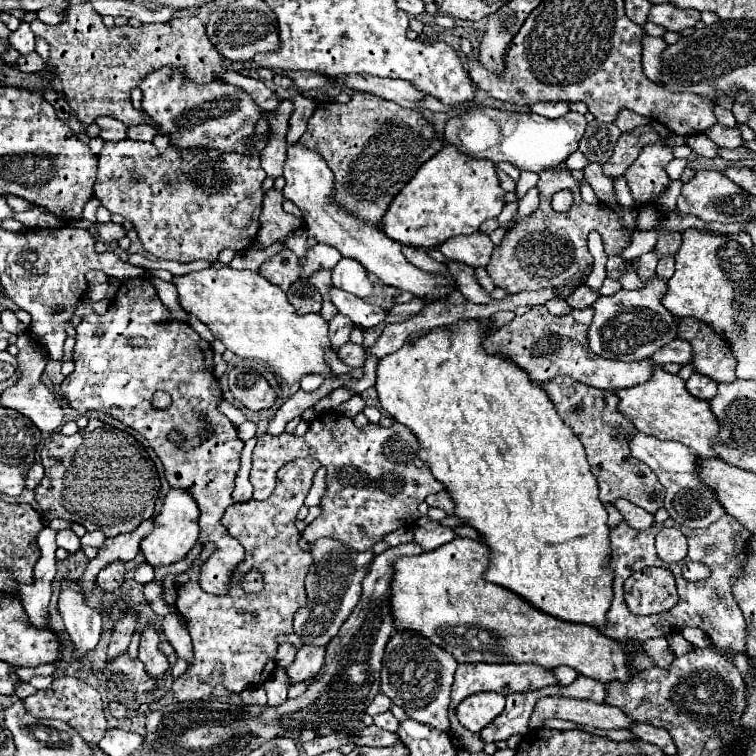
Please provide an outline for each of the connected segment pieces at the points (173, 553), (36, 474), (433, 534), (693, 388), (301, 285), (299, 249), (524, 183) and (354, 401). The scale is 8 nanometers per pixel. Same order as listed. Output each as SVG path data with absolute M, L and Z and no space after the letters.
M171 489L163 503L163 509L155 521L157 521L157 525L155 525L153 533L145 541L141 541L141 551L147 559L147 563L153 567L163 567L163 565L173 565L173 563L185 559L187 553L191 551L191 547L199 539L199 507L193 501L193 497L185 491Z
M35 463L33 465L33 469L29 469L29 477L27 477L27 489L31 489L31 491L35 491L35 487L41 483L41 479L43 479L43 467L41 467L41 463Z
M421 517L413 525L413 531L415 531L417 543L423 545L425 551L435 551L437 547L455 539L455 531L441 527L437 521L427 521L427 517Z
M693 373L687 381L687 391L697 399L711 401L717 395L717 381L709 381L709 377L701 377L699 373Z
M303 279L295 281L289 287L287 299L299 313L311 313L311 311L319 313L319 309L321 309L321 293Z
M299 229L297 233L293 233L293 235L289 235L283 243L291 249L291 251L295 251L295 255L299 257L299 261L303 261L305 257L307 257L307 249L305 249L305 241L307 241L307 231L305 229Z
M522 171L519 180L516 182L517 202L526 194L526 192L535 187L539 180L537 173Z
M353 395L349 401L341 403L341 405L337 407L337 411L343 413L343 415L349 415L351 419L355 419L355 415L359 415L359 413L363 411L363 407L365 407L365 401L363 401L359 395Z

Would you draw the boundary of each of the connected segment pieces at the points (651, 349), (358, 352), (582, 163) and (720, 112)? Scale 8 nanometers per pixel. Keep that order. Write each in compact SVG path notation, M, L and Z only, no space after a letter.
M655 273L645 281L641 289L635 291L621 289L611 297L599 297L593 305L595 317L587 333L589 347L593 349L593 353L605 359L637 361L643 357L651 357L657 349L677 339L679 325L675 323L673 313L663 305L665 293L667 293L667 279Z
M349 341L349 343L345 343L343 347L337 349L337 355L345 365L351 365L351 367L363 367L365 365L365 349L363 349L363 345L357 345L357 343Z
M579 150L572 153L566 160L566 166L570 170L582 170L588 163L587 158Z
M715 107L715 117L717 117L717 121L721 123L721 125L727 125L727 127L735 127L735 115L731 113L731 111L727 111L727 109L723 109L723 107Z

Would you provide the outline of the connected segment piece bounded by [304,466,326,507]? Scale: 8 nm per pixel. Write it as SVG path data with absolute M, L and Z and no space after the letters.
M321 466L314 476L312 487L304 501L307 507L318 506L320 504L326 489L325 477L326 469Z

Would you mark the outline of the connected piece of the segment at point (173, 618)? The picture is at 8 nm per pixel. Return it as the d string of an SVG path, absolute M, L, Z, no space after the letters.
M169 613L163 619L161 625L167 641L173 645L177 657L185 659L189 665L193 665L193 647L191 647L191 637L185 627L185 619L179 613Z

